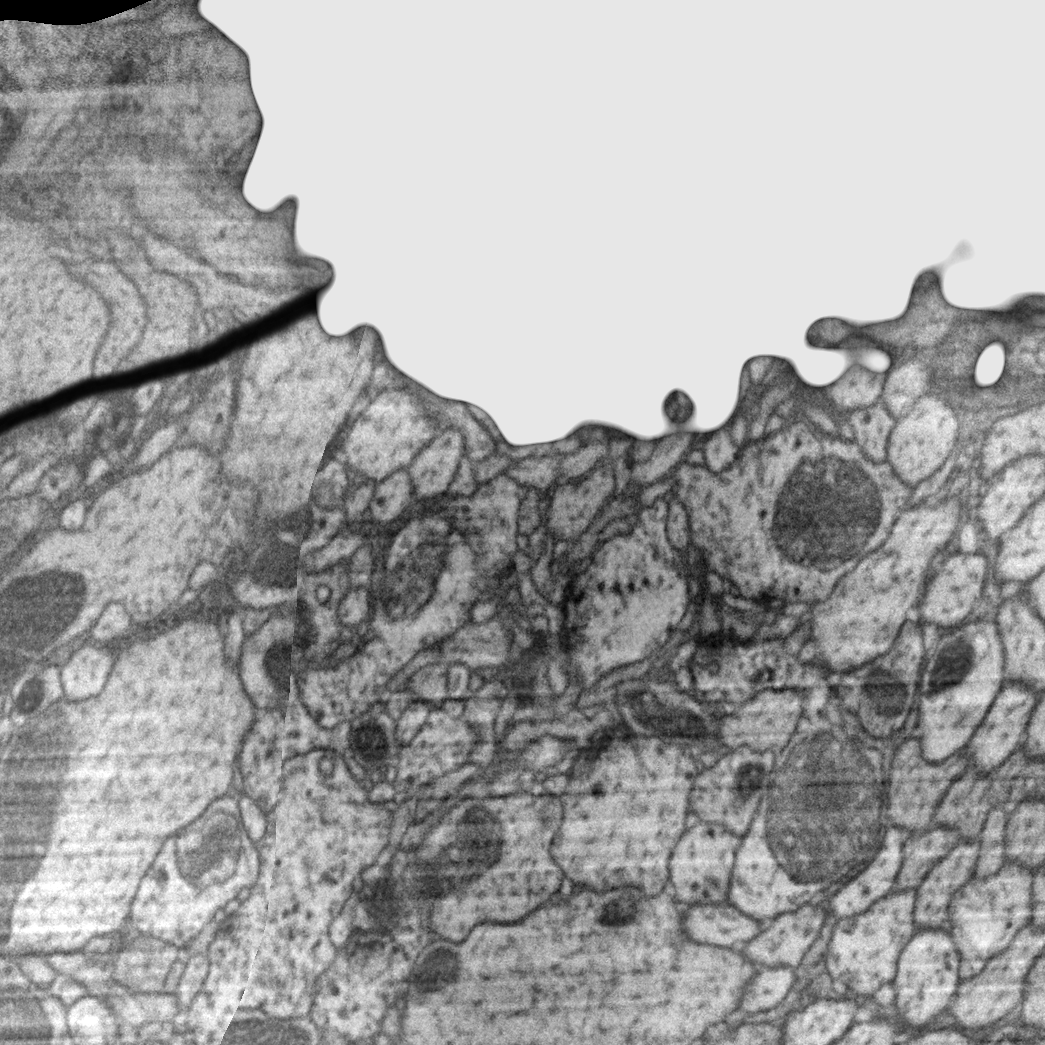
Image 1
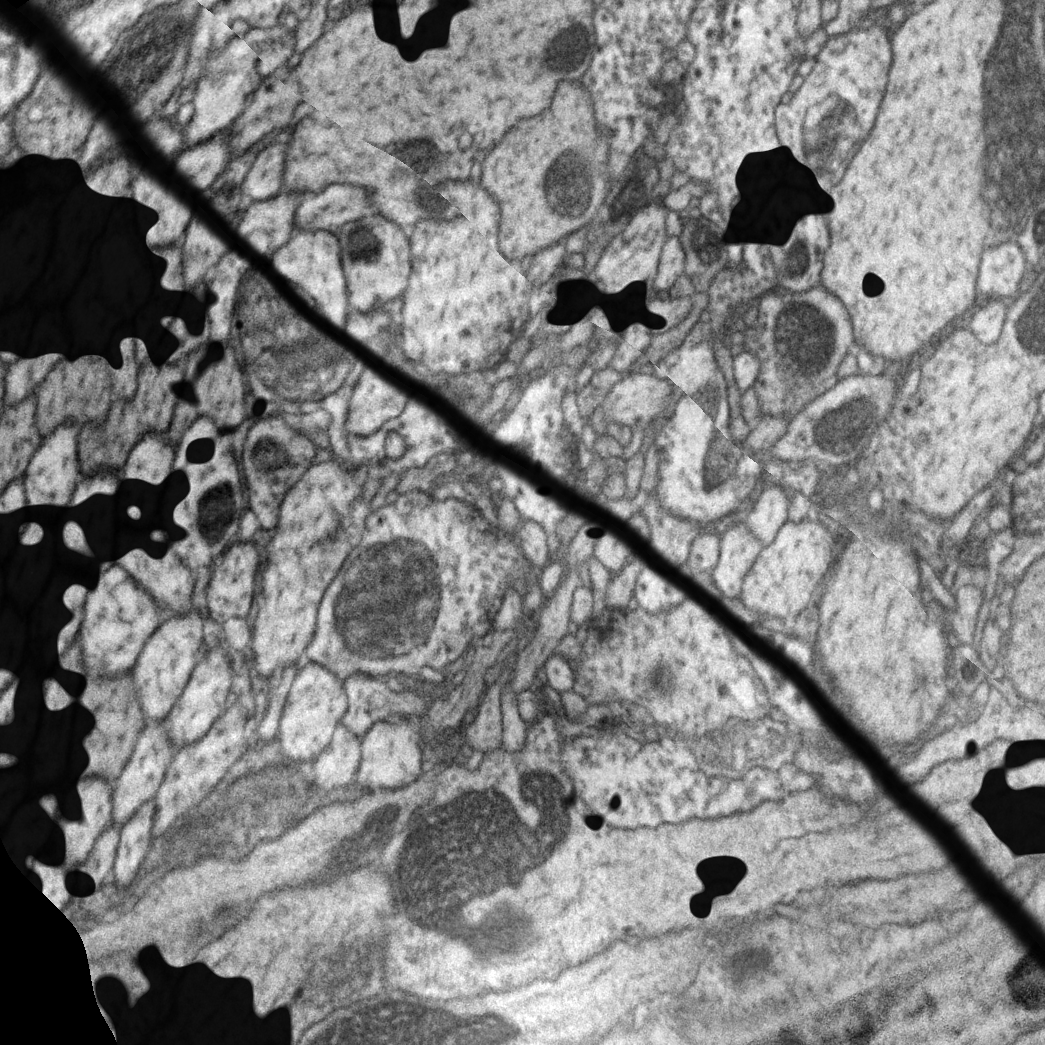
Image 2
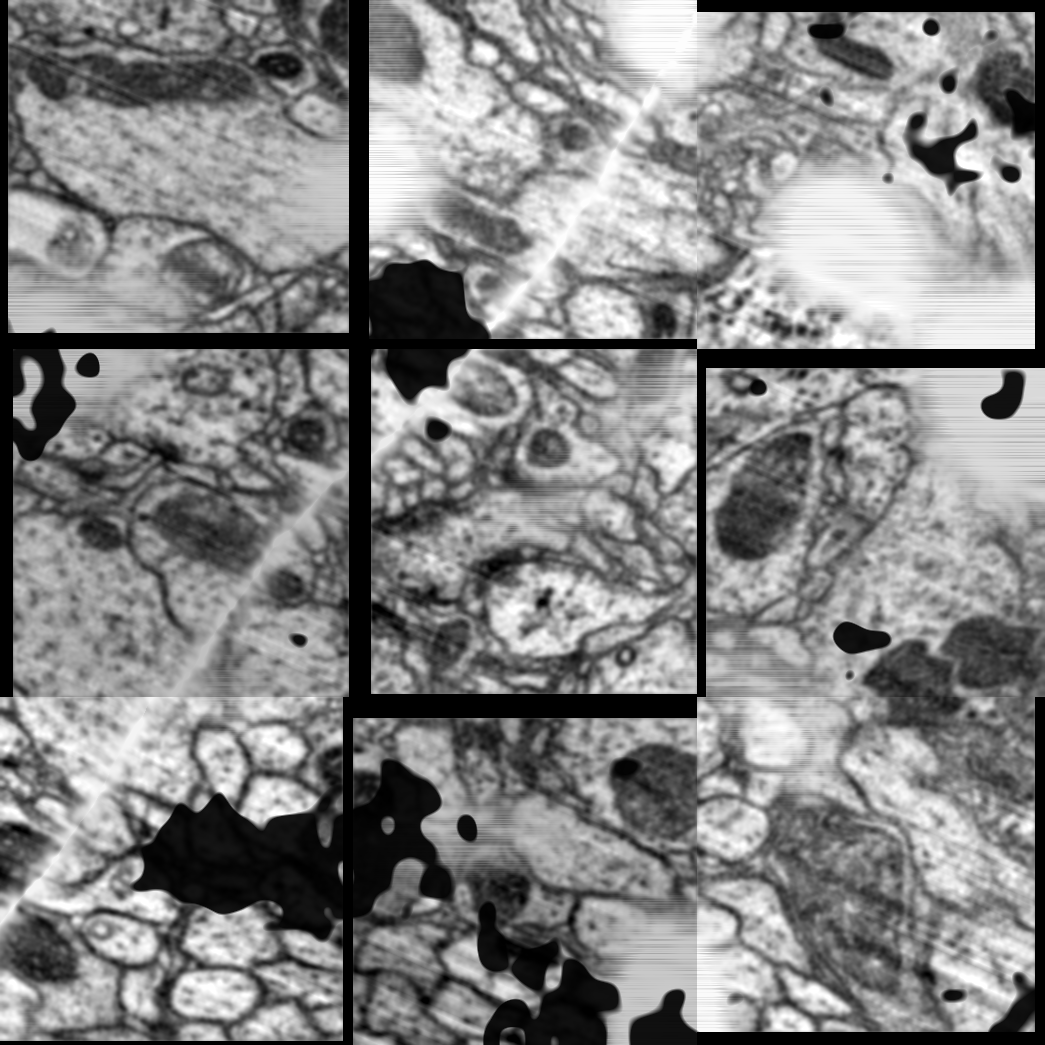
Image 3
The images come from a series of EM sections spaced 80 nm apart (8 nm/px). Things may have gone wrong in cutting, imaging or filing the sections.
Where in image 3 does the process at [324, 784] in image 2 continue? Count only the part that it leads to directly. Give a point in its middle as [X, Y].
[763, 788]

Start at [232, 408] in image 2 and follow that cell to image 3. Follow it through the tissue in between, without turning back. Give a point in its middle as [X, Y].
[411, 950]

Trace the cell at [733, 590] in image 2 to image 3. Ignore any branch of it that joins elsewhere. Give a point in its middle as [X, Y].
[585, 372]

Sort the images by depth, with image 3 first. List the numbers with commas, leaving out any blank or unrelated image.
3, 1, 2

